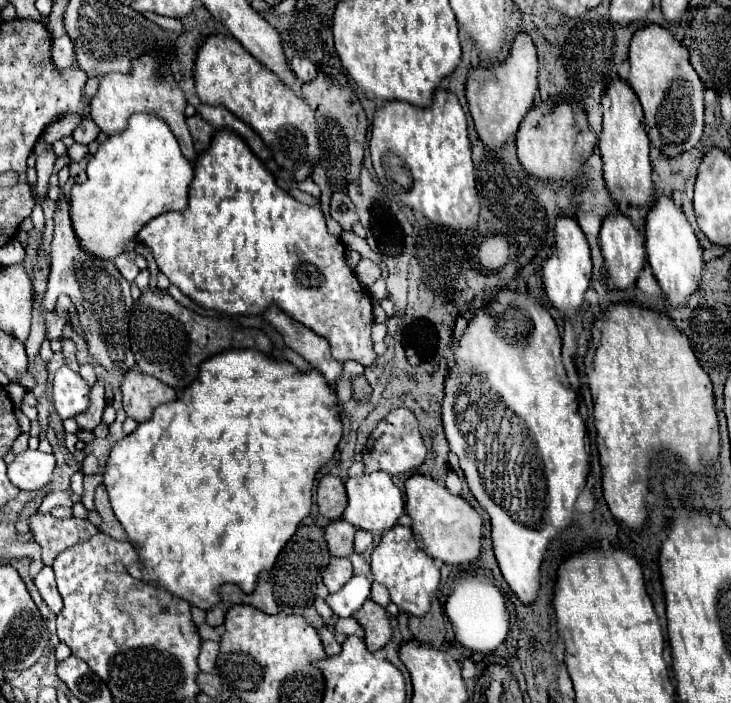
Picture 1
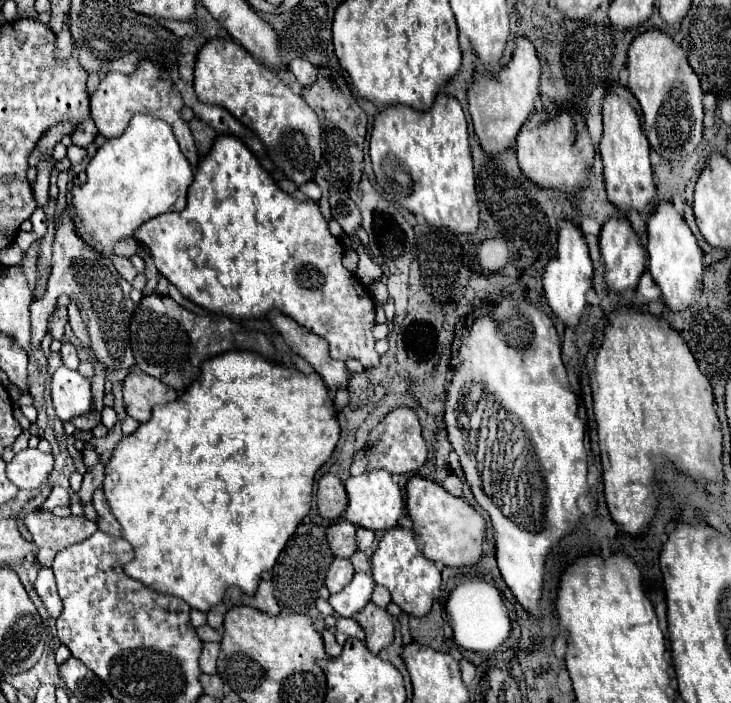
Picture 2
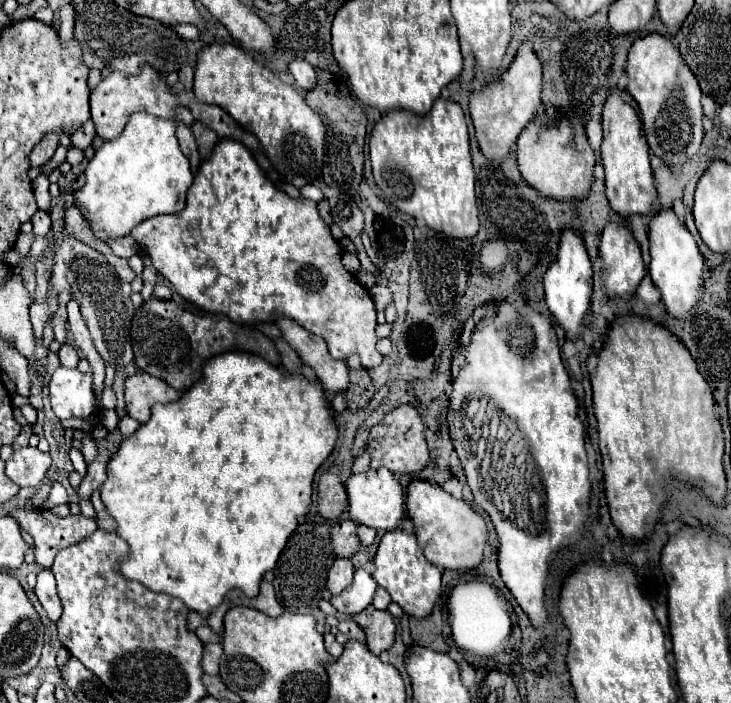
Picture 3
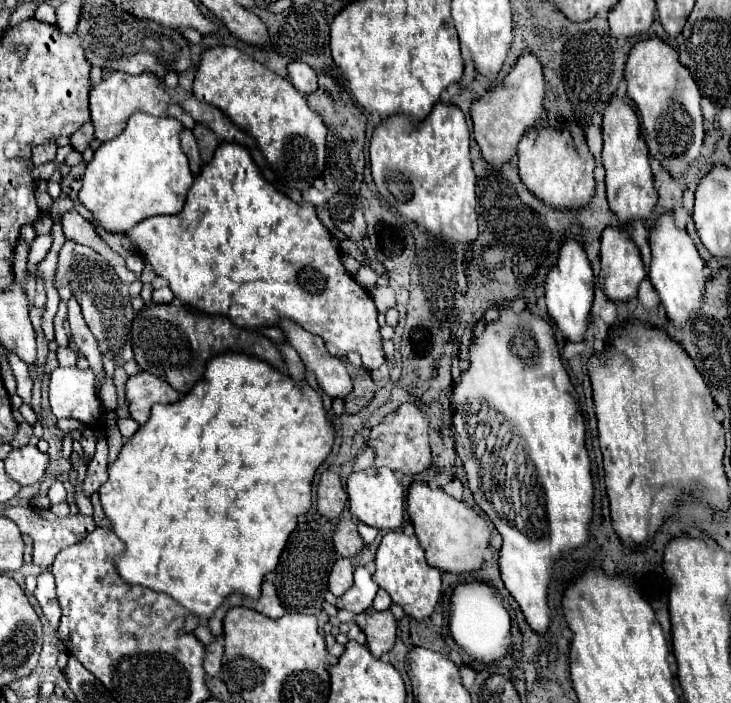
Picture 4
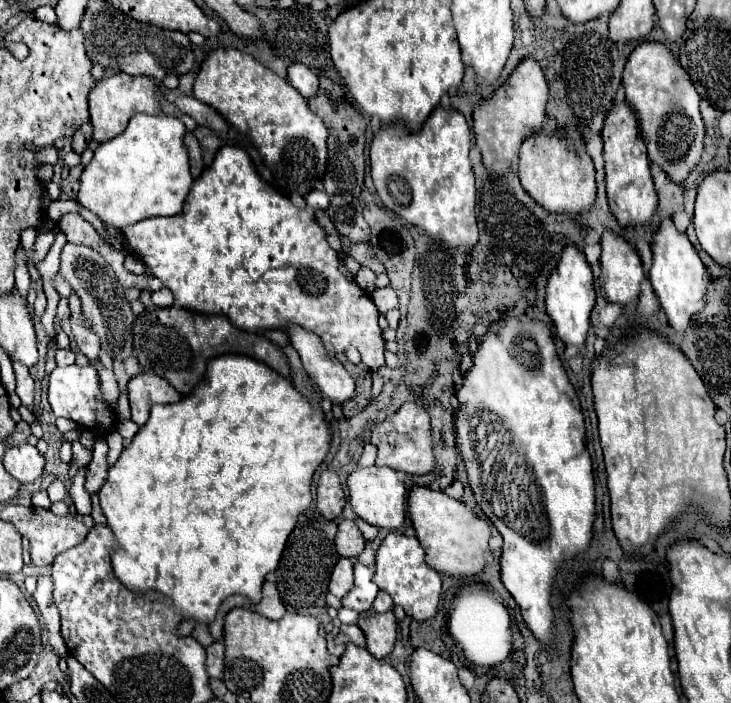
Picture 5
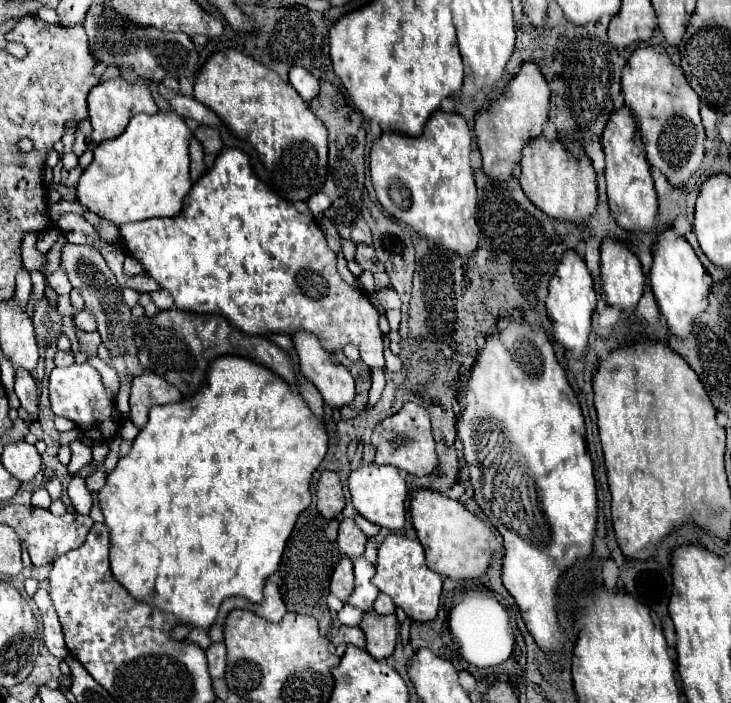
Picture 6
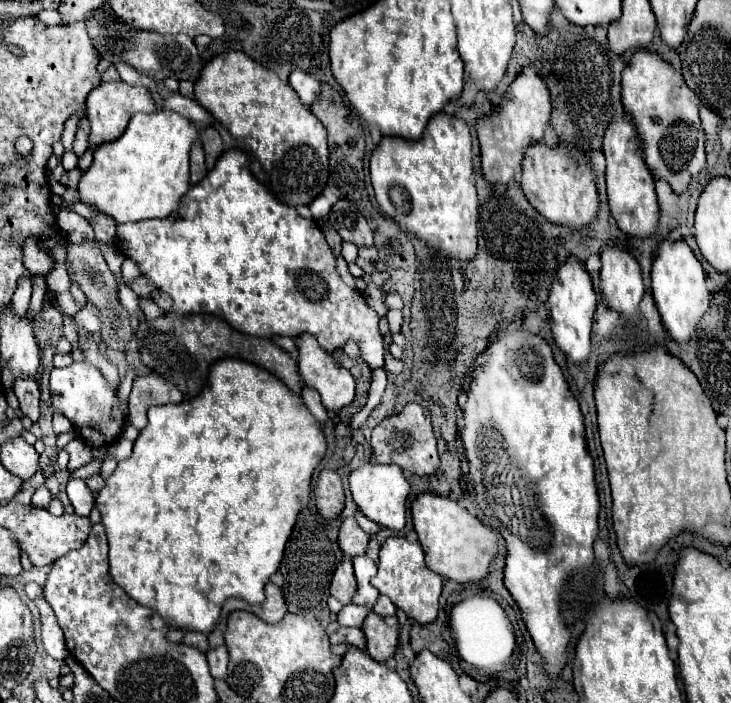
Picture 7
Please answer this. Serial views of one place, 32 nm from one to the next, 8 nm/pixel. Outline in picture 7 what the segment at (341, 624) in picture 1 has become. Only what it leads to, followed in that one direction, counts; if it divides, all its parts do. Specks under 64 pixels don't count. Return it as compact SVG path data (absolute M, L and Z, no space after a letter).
M338 628L334 634L330 634L330 644L342 644L348 642L360 650L366 648L366 636L360 628Z

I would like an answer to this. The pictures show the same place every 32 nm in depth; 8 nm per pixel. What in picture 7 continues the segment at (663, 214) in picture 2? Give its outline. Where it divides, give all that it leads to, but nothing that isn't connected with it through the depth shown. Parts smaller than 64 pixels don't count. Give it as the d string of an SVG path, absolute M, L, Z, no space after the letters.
M668 238L660 244L658 256L652 266L652 294L656 308L662 316L664 328L676 340L680 346L686 346L692 338L692 332L700 326L700 320L704 312L710 306L710 292L706 288L706 274L694 256L694 252L688 248L686 242L668 242Z

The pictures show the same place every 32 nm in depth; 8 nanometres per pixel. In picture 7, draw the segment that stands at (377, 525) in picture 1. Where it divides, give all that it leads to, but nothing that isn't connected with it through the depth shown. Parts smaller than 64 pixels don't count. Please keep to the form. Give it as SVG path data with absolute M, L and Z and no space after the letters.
M366 462L364 466L356 468L350 474L350 490L352 498L360 512L364 512L370 520L374 520L380 526L386 526L390 530L402 530L406 520L406 500L410 494L410 484L404 478L404 472L396 464L376 464Z

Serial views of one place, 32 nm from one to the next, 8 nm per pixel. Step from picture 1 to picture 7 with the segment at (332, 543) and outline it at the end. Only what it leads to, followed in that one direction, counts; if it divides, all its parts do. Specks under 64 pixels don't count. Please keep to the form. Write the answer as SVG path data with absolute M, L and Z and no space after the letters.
M352 516L344 518L344 522L340 526L340 536L338 536L340 550L350 556L366 554L368 542L370 542L370 536L356 524L356 520Z

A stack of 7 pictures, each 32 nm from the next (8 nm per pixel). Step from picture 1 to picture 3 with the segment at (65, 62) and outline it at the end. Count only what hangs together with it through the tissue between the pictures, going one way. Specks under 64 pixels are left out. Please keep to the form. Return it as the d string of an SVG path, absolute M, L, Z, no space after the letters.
M70 2L60 8L60 38L68 40L74 36L74 24L76 24L76 4Z

